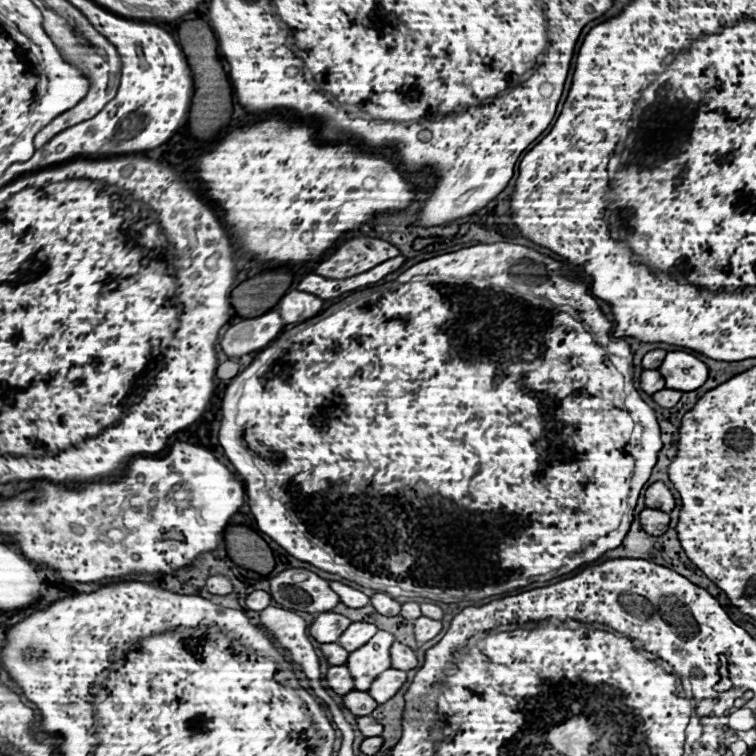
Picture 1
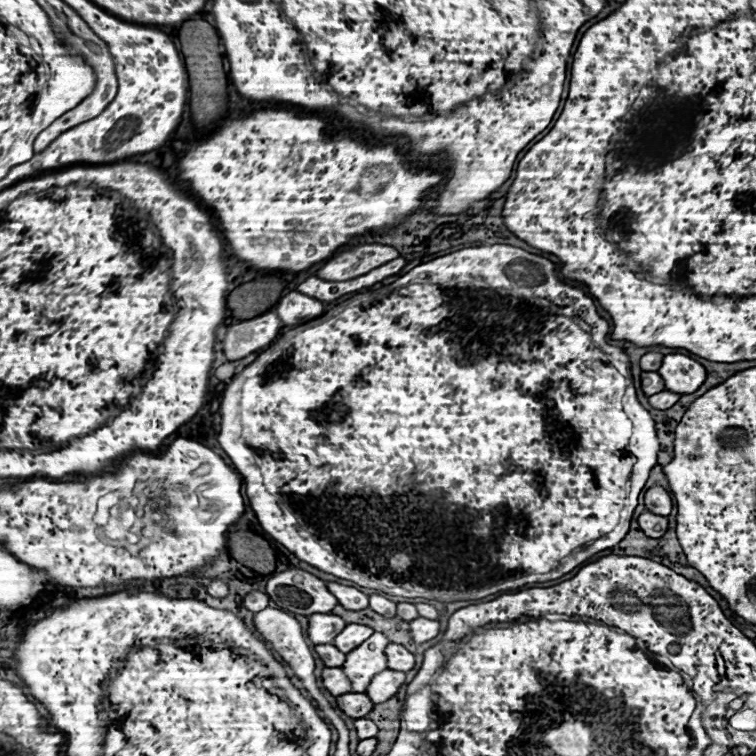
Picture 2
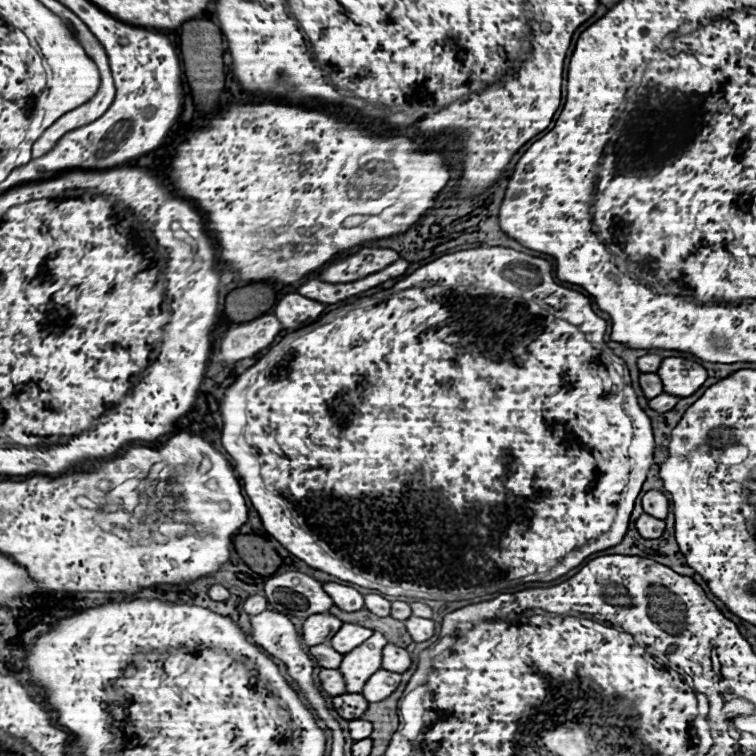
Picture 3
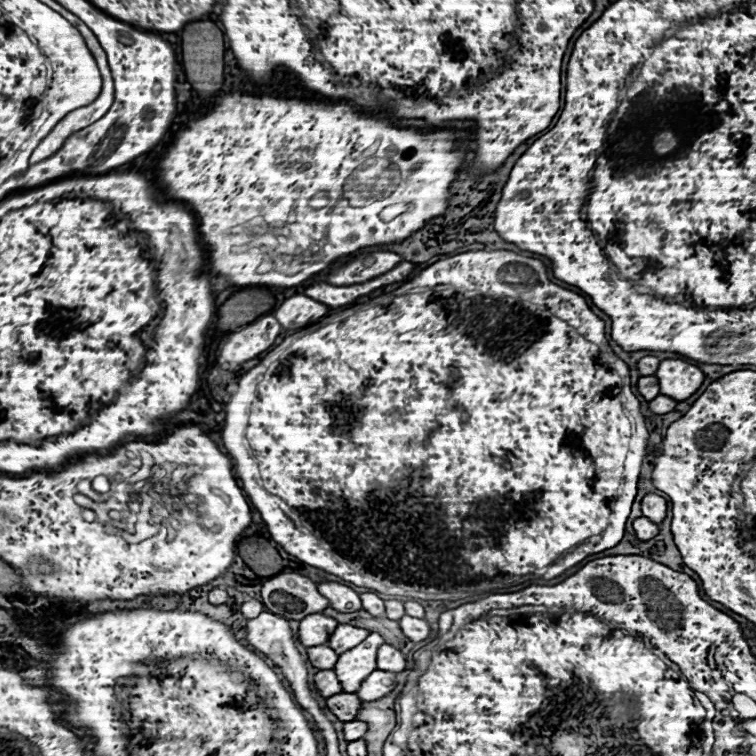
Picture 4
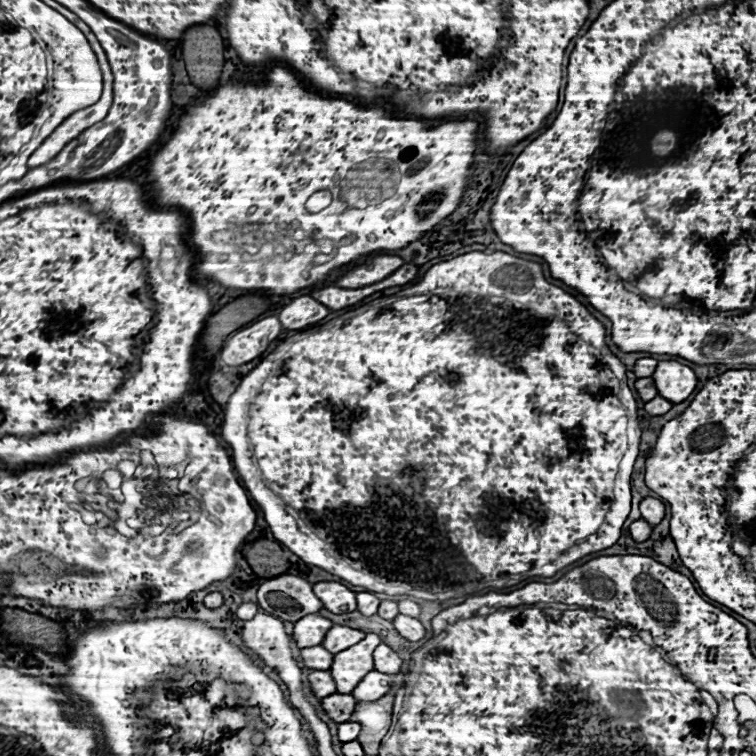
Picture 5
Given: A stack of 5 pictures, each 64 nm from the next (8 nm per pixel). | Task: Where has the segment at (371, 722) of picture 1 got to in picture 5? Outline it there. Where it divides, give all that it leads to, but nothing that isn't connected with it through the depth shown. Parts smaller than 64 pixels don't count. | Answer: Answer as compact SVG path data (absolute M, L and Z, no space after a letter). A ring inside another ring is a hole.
M340 722L338 724L338 738L340 738L340 742L352 742L358 738L360 730L362 730L362 726L358 722Z

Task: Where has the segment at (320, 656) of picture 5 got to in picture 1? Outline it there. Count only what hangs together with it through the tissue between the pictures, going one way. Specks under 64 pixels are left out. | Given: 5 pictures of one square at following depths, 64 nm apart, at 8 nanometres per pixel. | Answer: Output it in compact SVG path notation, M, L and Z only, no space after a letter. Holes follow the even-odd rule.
M322 644L320 650L322 650L322 654L326 656L326 660L330 664L342 664L344 666L348 656L350 656L350 652L346 652L340 644Z

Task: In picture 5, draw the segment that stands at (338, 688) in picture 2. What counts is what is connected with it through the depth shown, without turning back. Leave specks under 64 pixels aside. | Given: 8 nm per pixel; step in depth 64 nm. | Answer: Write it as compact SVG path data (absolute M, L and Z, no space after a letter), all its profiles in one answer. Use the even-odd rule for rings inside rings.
M328 670L310 672L308 674L308 682L310 682L310 688L312 688L316 698L330 696L330 692L338 692L336 690L336 682L334 682L334 678L332 678L332 674Z

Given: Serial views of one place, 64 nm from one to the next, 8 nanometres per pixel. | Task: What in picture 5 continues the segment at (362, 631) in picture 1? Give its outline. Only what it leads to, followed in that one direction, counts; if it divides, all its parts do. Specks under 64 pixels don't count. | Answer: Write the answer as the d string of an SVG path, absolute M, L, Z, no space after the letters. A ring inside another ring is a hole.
M332 626L330 632L326 634L324 638L324 648L338 654L342 652L342 648L350 648L350 644L358 644L358 640L362 640L362 636L366 636L362 630L354 630L354 628L348 628L348 626Z

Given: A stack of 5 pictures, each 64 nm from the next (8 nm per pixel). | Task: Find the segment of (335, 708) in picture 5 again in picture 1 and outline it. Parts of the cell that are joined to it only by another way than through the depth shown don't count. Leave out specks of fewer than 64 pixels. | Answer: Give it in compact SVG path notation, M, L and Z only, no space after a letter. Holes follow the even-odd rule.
M350 692L344 696L344 706L354 714L354 716L368 716L378 708L378 702L368 694L368 692Z

